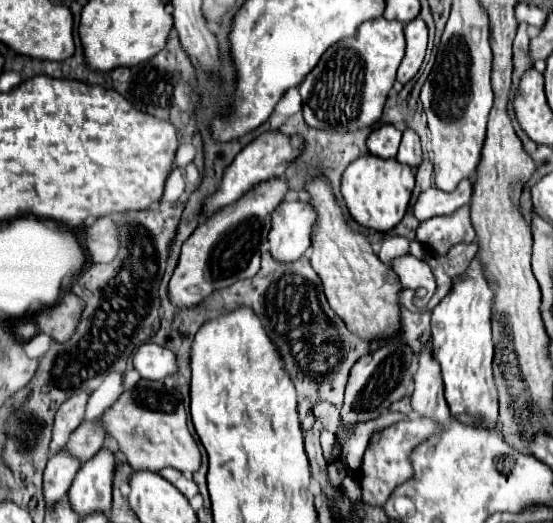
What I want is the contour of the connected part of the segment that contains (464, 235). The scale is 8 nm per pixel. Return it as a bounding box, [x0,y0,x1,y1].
[417,206,475,252]

